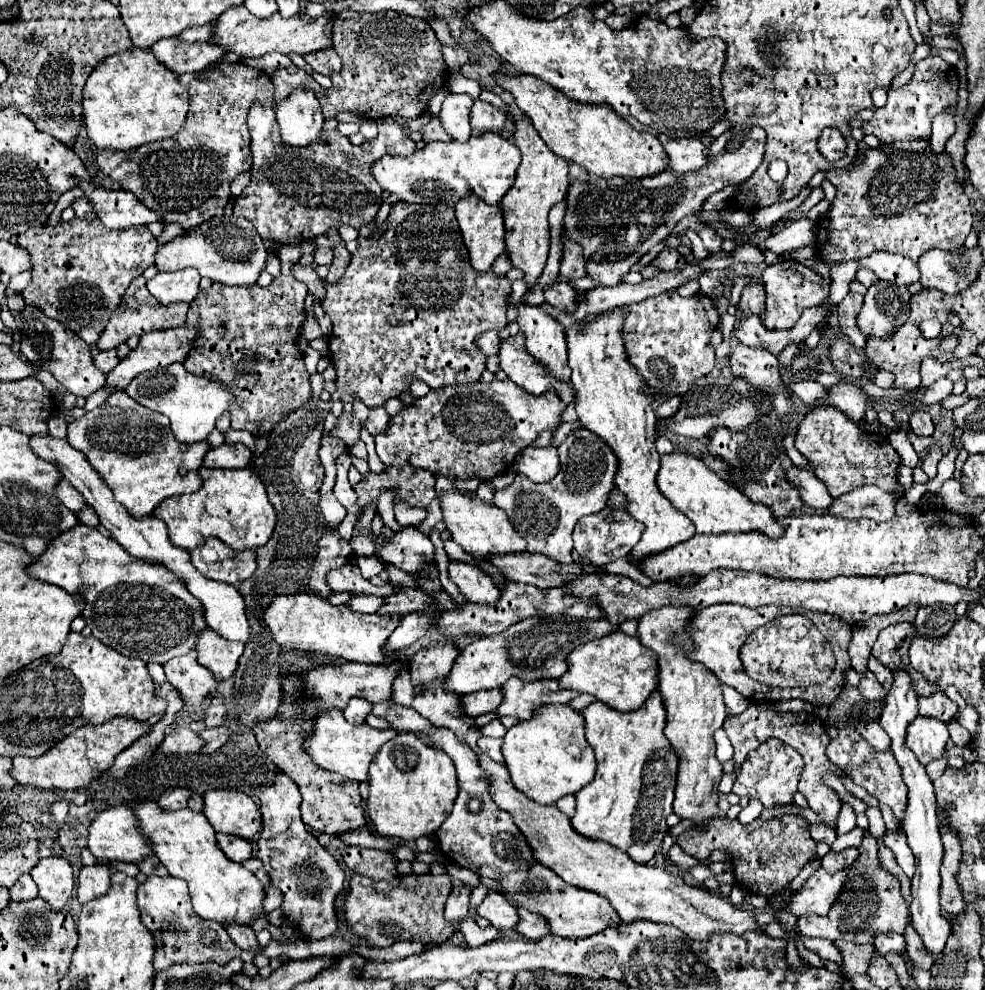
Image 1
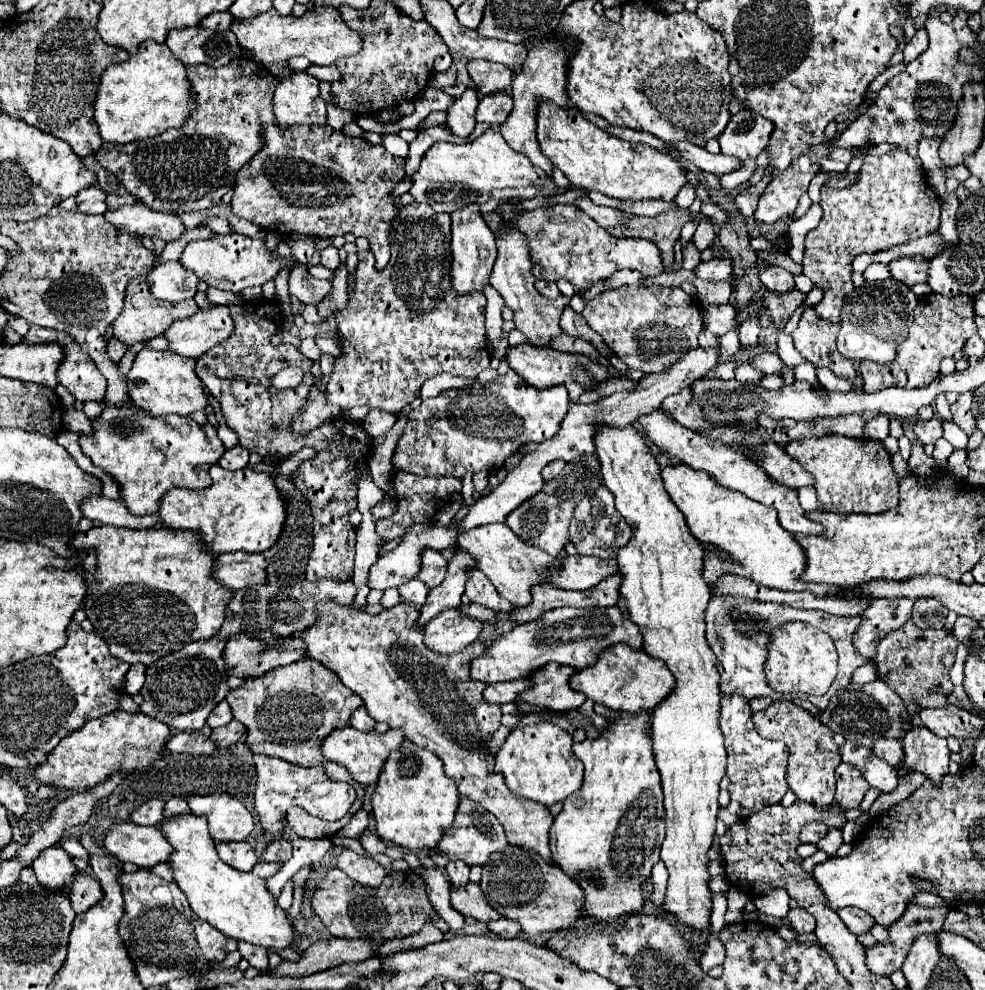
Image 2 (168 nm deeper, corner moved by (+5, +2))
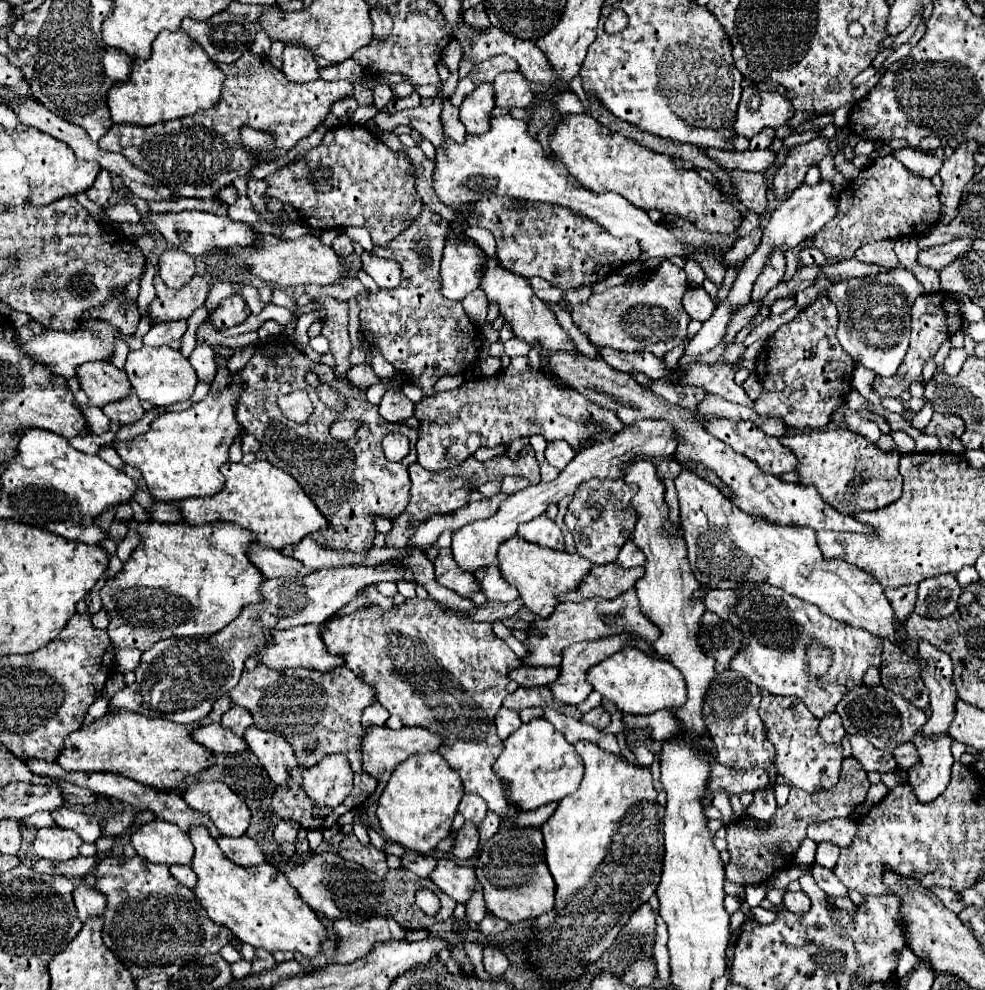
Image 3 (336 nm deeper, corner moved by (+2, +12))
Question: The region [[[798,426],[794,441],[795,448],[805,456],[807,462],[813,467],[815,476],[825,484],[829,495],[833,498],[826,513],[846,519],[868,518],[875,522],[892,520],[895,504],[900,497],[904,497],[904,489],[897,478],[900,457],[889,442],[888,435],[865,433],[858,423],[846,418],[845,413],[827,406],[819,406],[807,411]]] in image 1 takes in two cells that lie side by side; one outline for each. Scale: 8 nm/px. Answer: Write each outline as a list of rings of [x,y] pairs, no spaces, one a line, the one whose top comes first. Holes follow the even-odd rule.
[[[827,406],[807,411],[798,426],[795,448],[805,456],[832,498],[866,485],[877,486],[899,498],[904,497],[904,489],[897,478],[900,457],[889,442],[888,435],[865,433],[858,423],[846,418],[845,413]]]
[[[866,485],[833,498],[827,514],[837,518],[868,518],[875,522],[892,520],[898,495]]]

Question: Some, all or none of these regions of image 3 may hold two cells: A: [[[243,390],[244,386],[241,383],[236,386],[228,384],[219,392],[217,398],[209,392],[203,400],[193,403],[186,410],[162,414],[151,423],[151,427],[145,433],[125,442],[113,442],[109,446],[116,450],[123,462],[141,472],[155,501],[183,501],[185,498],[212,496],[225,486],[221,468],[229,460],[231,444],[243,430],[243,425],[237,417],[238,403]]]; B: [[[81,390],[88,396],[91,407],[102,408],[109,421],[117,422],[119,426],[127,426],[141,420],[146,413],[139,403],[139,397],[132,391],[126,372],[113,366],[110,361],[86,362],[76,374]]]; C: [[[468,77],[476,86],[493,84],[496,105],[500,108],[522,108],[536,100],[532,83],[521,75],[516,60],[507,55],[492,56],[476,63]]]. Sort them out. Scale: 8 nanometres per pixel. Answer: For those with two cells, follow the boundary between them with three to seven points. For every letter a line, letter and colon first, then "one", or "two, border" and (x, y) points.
A: one
B: two, border (131, 390), (125, 398), (117, 402), (109, 402), (102, 409)
C: two, border (518, 70), (500, 73), (492, 81), (493, 83)

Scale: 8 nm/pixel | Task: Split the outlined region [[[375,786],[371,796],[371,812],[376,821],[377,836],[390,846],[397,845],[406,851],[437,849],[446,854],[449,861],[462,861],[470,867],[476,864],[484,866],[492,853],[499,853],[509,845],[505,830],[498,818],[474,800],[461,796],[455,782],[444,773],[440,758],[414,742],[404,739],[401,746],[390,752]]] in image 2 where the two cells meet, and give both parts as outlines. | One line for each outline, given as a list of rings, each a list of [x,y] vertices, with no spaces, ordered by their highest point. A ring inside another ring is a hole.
[[[405,740],[390,752],[383,764],[372,794],[372,815],[376,821],[377,836],[406,851],[435,849],[445,830],[455,820],[461,798],[457,786],[443,770],[436,754]]]
[[[461,796],[455,820],[448,830],[445,830],[435,849],[446,854],[449,861],[462,861],[470,867],[476,864],[484,866],[491,858],[492,853],[499,853],[508,845],[505,830],[498,818],[495,818],[494,814],[488,812],[474,800],[468,799],[467,796]]]

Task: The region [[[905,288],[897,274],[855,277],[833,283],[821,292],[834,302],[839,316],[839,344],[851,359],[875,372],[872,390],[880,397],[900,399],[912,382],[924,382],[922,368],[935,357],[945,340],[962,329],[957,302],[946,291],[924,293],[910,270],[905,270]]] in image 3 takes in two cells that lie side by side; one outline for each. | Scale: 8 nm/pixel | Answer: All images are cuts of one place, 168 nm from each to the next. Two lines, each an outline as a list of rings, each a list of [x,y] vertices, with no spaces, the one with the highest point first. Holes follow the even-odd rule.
[[[905,270],[905,288],[897,274],[855,277],[833,283],[821,292],[834,302],[839,316],[836,330],[839,344],[851,359],[876,376],[893,376],[901,367],[910,342],[911,307],[924,288],[910,270]]]
[[[946,291],[924,293],[915,299],[911,307],[910,342],[899,370],[890,377],[876,376],[872,390],[880,397],[900,399],[901,393],[908,391],[912,382],[924,382],[922,368],[935,357],[945,340],[962,329],[962,317],[957,302]]]

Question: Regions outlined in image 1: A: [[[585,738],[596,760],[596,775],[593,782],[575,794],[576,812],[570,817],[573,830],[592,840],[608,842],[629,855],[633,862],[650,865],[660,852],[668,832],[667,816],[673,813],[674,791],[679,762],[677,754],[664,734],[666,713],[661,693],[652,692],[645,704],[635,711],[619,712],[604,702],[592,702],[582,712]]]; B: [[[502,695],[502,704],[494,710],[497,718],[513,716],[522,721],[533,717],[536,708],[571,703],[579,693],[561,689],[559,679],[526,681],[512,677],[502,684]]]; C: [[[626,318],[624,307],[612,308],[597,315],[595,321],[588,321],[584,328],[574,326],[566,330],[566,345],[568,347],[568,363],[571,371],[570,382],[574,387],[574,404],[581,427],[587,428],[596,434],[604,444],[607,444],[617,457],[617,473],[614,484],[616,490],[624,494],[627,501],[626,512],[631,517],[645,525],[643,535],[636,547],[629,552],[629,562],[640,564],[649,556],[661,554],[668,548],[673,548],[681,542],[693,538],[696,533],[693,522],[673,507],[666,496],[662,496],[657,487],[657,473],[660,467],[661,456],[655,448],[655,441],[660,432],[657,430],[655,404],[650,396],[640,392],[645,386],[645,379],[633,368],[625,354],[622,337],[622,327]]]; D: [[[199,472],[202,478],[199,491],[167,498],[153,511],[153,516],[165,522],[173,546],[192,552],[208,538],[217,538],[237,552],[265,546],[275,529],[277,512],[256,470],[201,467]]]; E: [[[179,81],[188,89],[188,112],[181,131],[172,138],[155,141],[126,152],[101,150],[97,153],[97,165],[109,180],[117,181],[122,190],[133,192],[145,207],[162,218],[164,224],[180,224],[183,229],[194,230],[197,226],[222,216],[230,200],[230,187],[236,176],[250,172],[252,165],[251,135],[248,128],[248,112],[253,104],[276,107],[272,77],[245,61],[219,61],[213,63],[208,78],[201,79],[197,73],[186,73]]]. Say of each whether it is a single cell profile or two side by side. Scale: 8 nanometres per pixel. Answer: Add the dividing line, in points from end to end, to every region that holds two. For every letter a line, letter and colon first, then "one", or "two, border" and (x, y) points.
A: one
B: one
C: one
D: one
E: one

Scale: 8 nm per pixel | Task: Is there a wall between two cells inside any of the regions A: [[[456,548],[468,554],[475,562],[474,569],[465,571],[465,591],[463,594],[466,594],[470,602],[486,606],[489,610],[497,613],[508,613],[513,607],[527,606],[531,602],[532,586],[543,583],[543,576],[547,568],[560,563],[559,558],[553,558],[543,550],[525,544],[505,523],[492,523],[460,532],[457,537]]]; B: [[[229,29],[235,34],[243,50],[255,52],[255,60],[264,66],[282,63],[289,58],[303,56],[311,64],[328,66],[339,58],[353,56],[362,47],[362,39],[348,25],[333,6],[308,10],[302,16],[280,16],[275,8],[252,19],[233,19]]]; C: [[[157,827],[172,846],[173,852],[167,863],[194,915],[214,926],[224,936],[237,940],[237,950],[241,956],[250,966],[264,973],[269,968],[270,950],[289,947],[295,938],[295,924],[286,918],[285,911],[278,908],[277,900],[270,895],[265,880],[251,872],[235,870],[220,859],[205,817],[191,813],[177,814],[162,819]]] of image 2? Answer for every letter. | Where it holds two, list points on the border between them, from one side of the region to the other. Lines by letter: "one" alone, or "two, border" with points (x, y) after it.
A: two, border (475, 566), (493, 586), (513, 606)
B: one
C: two, border (237, 941), (247, 941), (261, 945), (269, 950)

